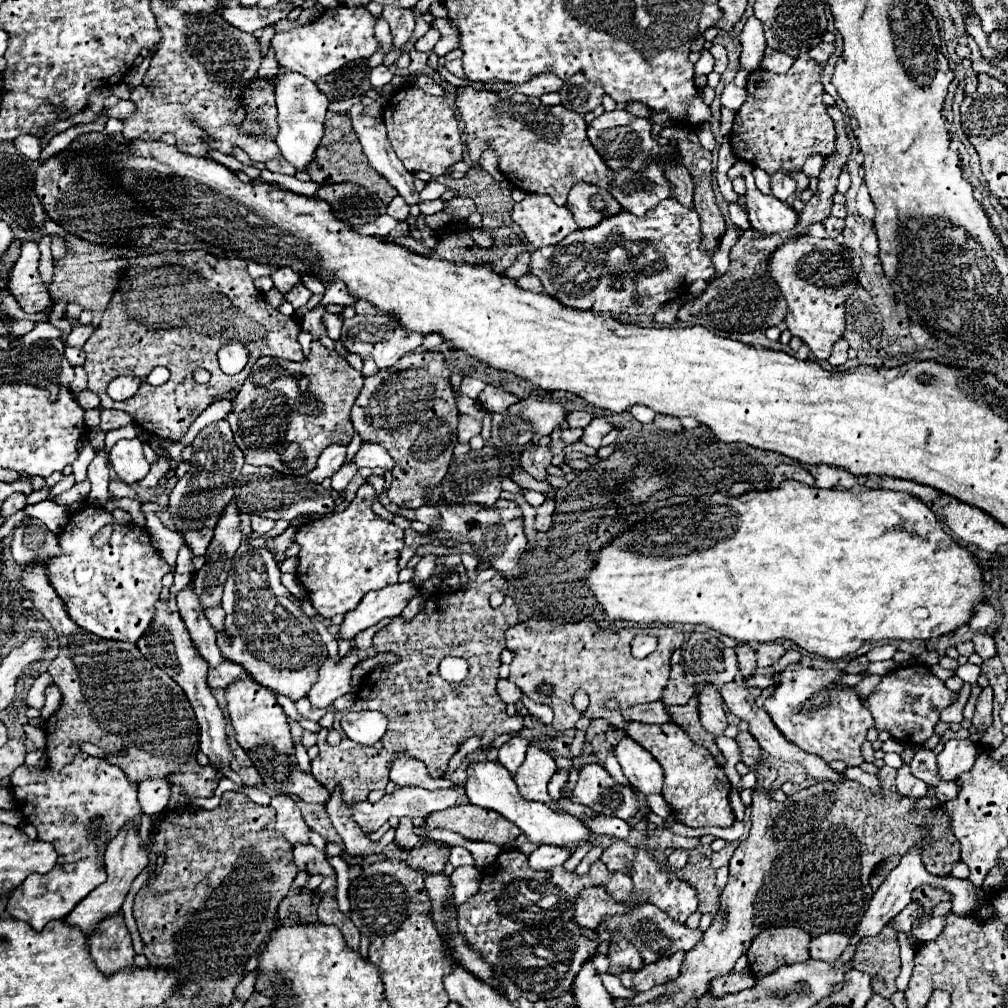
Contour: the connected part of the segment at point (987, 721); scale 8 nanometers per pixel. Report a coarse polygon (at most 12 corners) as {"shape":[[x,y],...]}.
{"shape":[[992,688],[976,698],[972,726],[984,732],[992,724]]}

